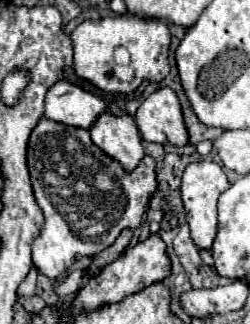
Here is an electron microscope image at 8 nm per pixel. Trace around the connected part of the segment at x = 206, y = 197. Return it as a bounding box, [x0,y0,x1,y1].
[182,160,230,250]

